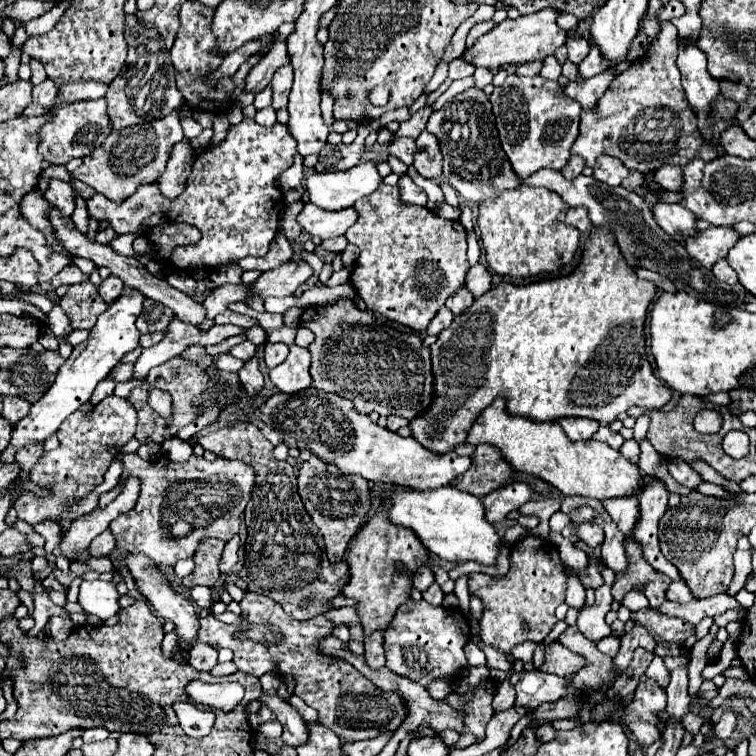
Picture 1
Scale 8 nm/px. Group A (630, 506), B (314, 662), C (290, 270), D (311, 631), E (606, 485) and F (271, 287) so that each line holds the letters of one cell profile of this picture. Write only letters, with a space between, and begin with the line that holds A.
A
B D
C F
E

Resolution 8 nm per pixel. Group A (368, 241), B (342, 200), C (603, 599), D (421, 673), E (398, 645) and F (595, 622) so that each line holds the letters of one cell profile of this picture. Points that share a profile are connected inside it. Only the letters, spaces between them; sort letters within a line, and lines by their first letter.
A
B
C F
D E

